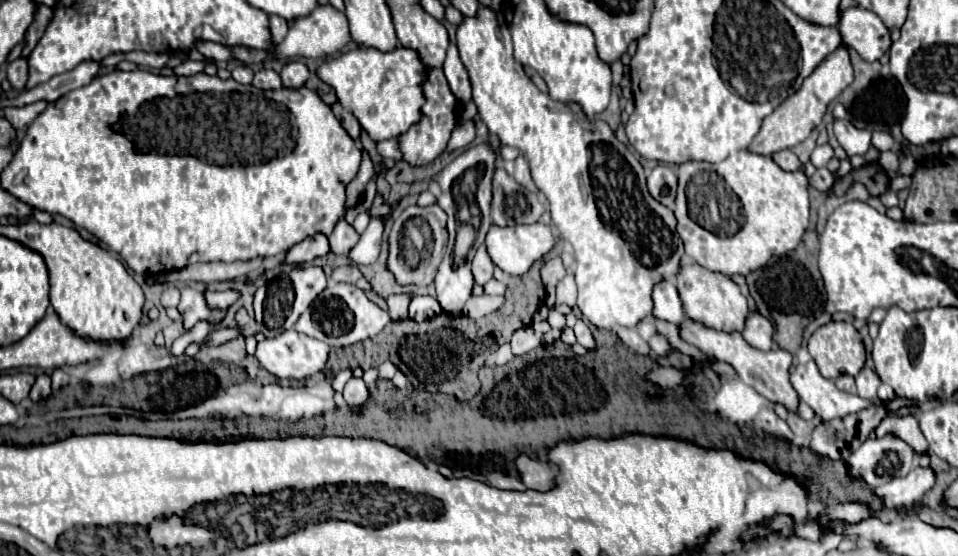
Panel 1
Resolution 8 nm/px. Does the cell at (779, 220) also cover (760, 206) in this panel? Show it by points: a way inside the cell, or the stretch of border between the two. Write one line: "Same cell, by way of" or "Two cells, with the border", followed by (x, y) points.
Same cell, by way of (769, 215)

